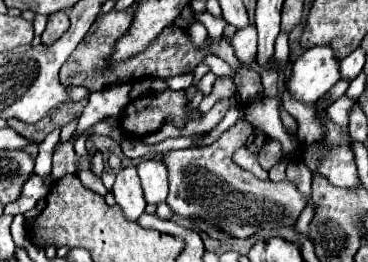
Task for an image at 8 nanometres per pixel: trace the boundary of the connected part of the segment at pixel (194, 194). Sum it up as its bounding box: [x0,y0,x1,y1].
[164,117,310,237]

